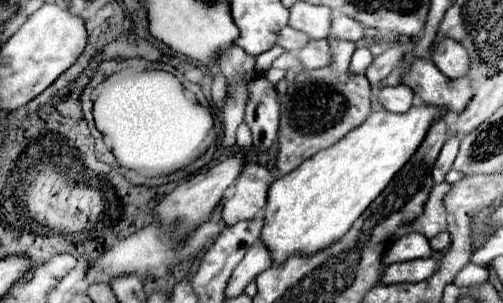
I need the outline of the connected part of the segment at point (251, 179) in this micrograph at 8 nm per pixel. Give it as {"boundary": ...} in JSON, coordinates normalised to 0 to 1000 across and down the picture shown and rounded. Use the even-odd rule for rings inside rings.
{"boundary":[[[489,535],[469,607],[465,607],[465,640],[449,660],[441,719],[453,746],[477,733],[477,726],[497,726],[521,700],[529,680],[529,627],[533,607],[529,594],[537,587],[537,568],[505,535]]]}

